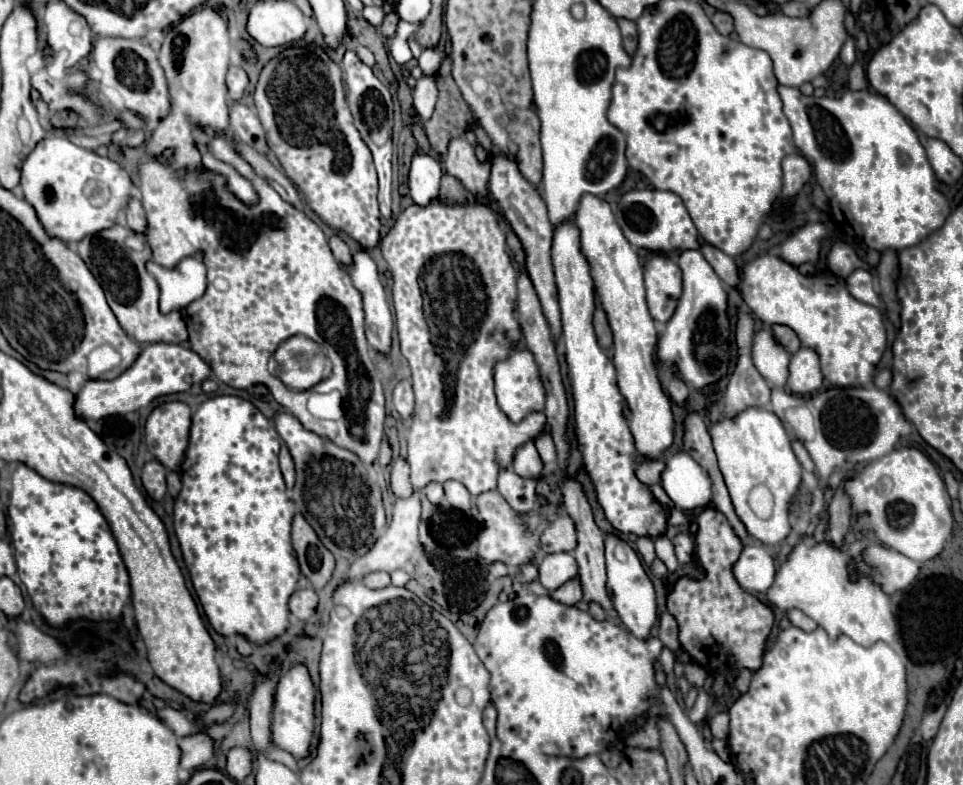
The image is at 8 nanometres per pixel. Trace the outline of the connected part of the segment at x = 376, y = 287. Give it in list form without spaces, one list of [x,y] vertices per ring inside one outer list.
[[[364,248],[352,252],[352,264],[348,274],[364,298],[364,322],[368,344],[378,352],[390,352],[394,320],[384,286],[378,276],[376,262]]]

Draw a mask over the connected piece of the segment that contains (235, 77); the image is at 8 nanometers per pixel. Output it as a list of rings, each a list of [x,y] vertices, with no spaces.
[[[232,66],[228,70],[228,76],[226,76],[226,86],[228,86],[228,94],[232,100],[240,100],[246,86],[248,86],[248,76],[246,72],[240,68],[240,66]]]

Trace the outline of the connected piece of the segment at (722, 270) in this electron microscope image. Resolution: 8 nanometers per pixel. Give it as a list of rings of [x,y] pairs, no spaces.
[[[702,244],[700,246],[700,252],[704,254],[704,258],[710,262],[710,266],[714,268],[714,272],[728,284],[728,286],[738,286],[740,284],[740,274],[738,274],[738,268],[734,264],[734,260],[724,254],[722,250],[714,248],[712,244]]]

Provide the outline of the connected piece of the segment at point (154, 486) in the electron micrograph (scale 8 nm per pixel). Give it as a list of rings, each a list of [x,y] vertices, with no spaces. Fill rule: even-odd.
[[[158,460],[146,462],[144,470],[142,470],[142,484],[150,498],[162,500],[162,496],[166,492],[166,468]]]

